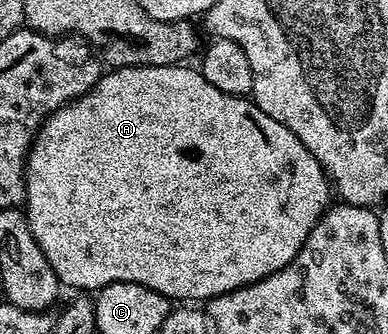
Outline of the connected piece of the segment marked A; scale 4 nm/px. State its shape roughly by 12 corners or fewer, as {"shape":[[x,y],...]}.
{"shape":[[200,70],[42,123],[23,210],[62,288],[208,301],[331,206]]}

